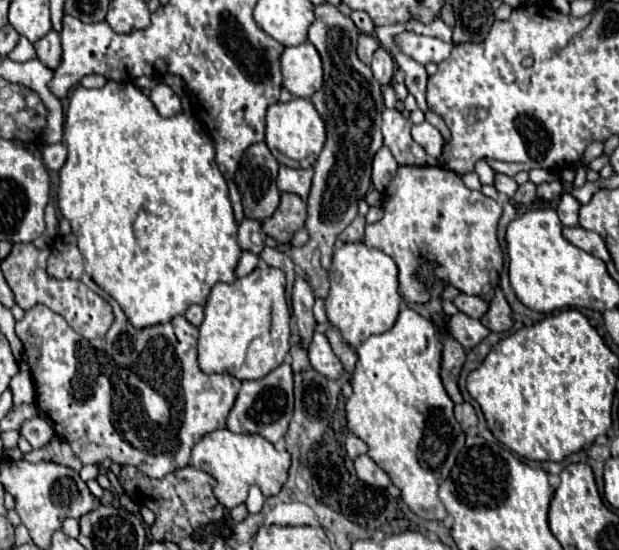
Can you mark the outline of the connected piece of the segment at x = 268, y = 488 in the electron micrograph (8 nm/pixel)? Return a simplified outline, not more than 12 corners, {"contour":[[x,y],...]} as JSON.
{"contour":[[205,434],[191,466],[217,480],[225,508],[287,482],[289,452],[259,434]]}

